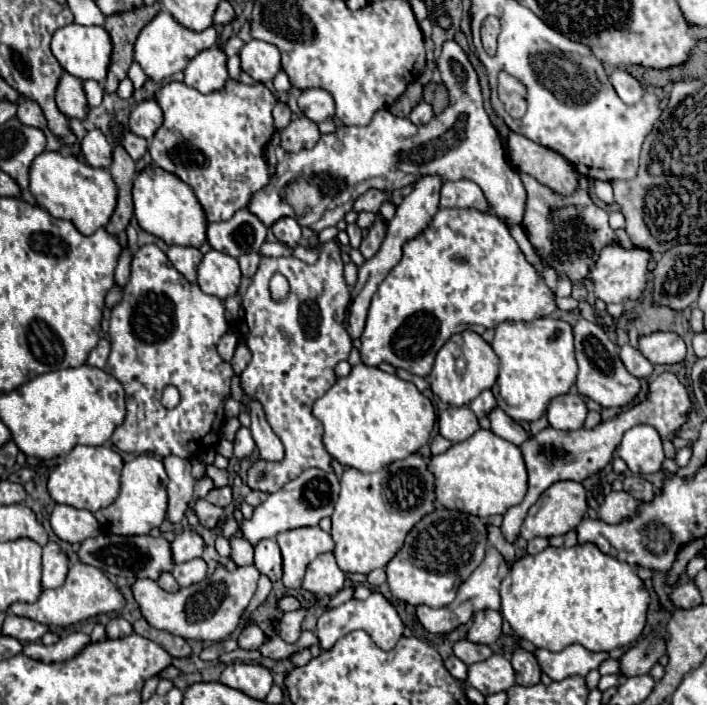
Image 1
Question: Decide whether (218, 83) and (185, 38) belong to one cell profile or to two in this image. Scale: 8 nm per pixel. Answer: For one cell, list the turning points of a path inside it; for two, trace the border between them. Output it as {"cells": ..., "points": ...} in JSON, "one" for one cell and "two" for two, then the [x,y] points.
{"cells":"two","points":[[184,72],[187,62],[194,59],[196,55],[199,55],[200,51],[205,51],[210,49],[210,47],[218,45]]}

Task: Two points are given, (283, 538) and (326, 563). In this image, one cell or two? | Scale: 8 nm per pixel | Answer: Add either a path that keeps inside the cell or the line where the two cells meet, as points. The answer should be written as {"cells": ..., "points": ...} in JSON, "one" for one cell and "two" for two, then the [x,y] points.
{"cells":"two","points":[[299,589],[306,567],[308,567],[308,565],[318,555],[321,555],[322,553],[333,552]]}

